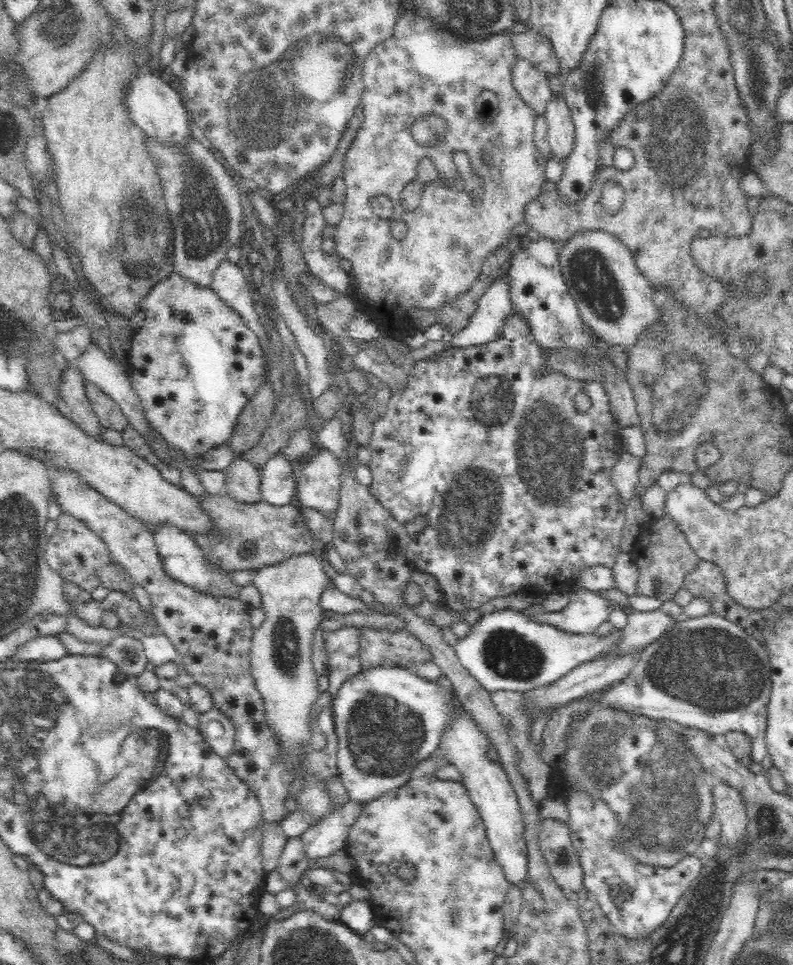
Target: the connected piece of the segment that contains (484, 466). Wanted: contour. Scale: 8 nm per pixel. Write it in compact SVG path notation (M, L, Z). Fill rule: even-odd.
M512 309L492 340L465 347L450 346L439 357L418 361L409 370L404 370L397 382L398 390L393 390L389 410L375 425L368 446L372 452L368 464L371 475L369 496L387 508L398 521L418 522L424 518L424 528L413 536L408 562L414 569L438 580L443 604L450 610L477 609L491 598L509 594L529 594L540 600L554 593L569 594L574 590L574 584L582 580L586 570L596 565L616 566L616 560L623 551L621 538L626 524L625 504L615 479L615 469L624 451L623 430L613 419L606 392L604 400L591 400L584 391L579 392L580 384L576 380L550 366L550 356L554 351L554 347L546 346L534 337L533 326L525 311Z

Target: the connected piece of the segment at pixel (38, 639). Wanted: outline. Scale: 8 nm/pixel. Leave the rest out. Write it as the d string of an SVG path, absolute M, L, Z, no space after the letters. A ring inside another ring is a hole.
M57 634L35 635L18 647L14 659L41 661L59 659L68 654L64 640Z

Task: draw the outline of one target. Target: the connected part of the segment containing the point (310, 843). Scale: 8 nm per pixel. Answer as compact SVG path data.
M349 801L342 805L342 810L338 810L337 814L330 814L330 818L326 818L321 825L308 827L297 836L302 854L309 864L346 847L349 826L355 821L359 810L359 804Z

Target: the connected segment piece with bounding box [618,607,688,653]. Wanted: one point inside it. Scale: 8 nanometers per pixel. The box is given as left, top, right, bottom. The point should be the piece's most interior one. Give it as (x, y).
(644, 626)

